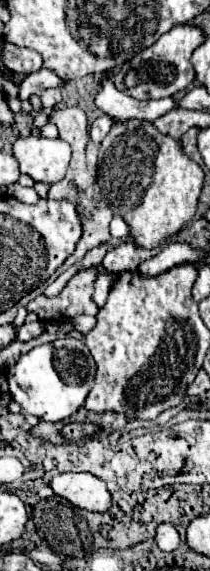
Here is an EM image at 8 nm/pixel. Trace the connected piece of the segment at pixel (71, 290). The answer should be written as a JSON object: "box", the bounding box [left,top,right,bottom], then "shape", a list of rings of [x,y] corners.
{"box":[25,264,105,322],"shape":[[[99,264],[95,268],[79,270],[67,286],[61,290],[57,298],[37,296],[25,308],[27,312],[35,312],[41,322],[61,322],[73,318],[75,314],[97,314],[97,306],[93,302],[93,284],[105,268]]]}

